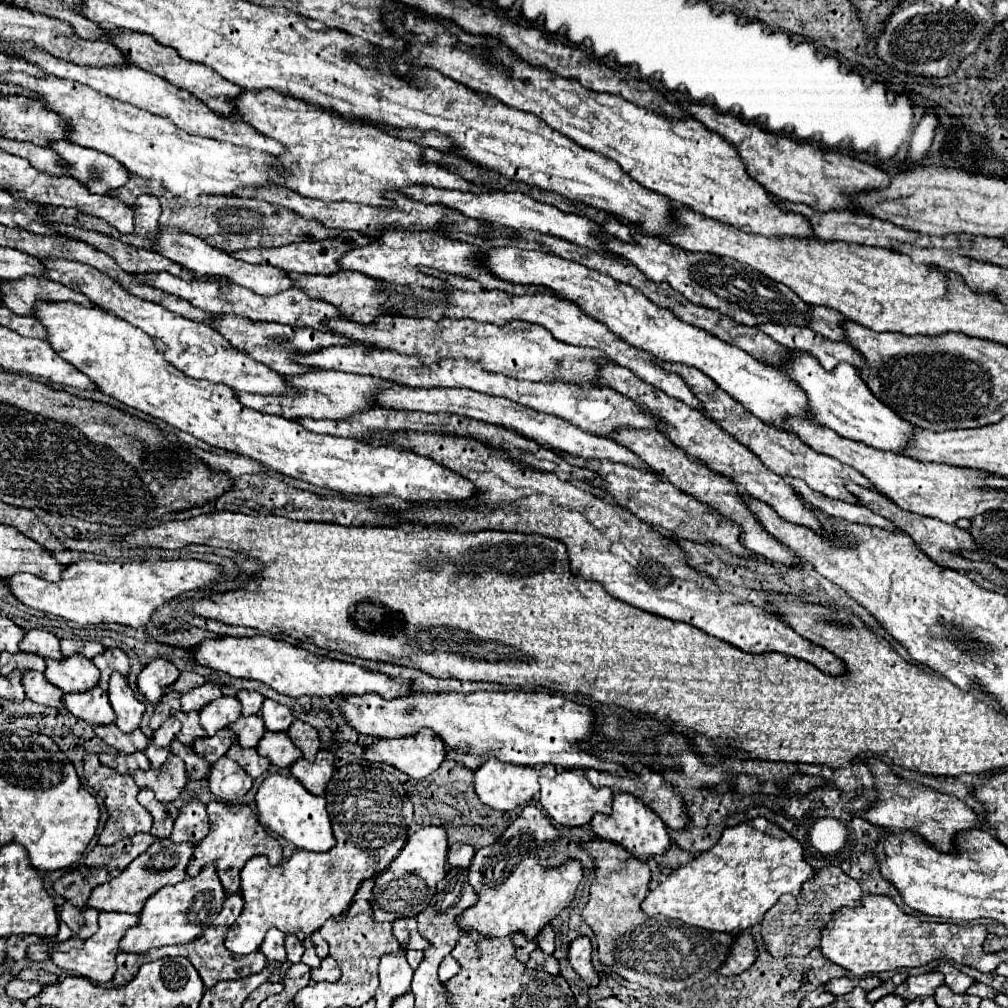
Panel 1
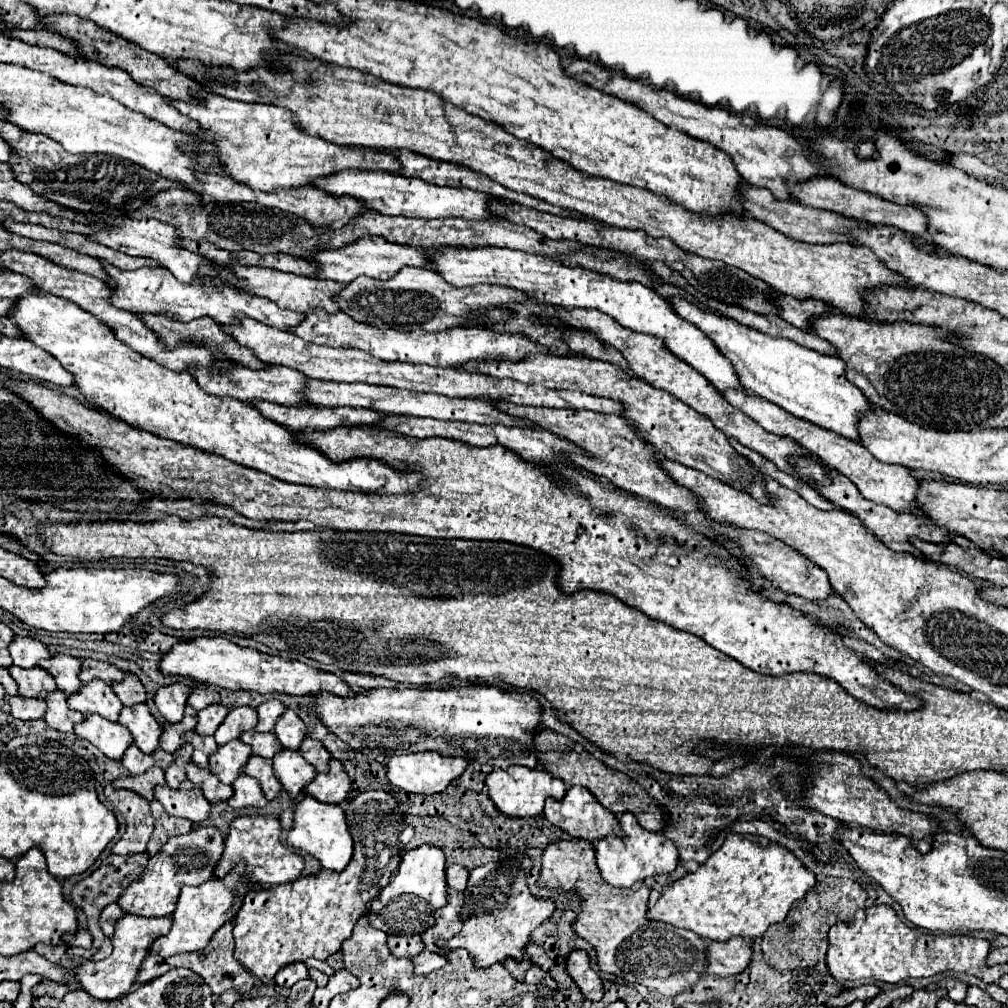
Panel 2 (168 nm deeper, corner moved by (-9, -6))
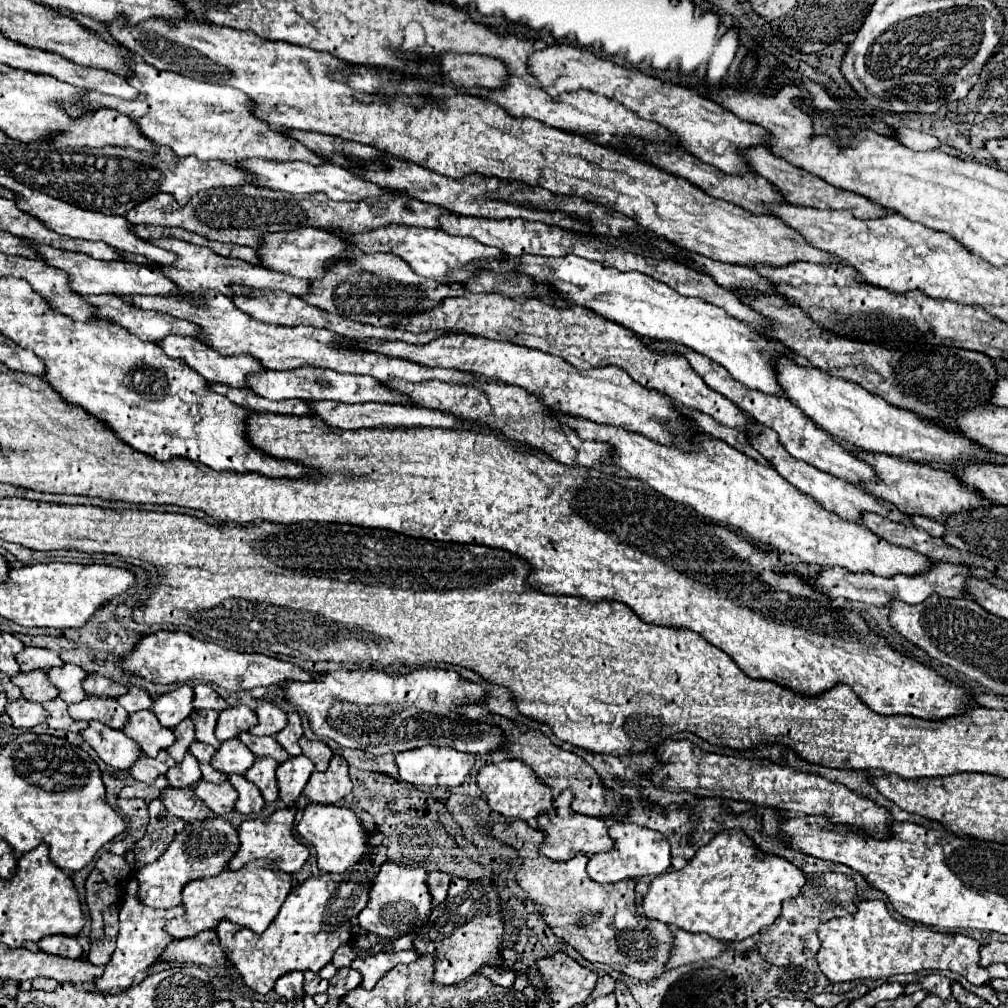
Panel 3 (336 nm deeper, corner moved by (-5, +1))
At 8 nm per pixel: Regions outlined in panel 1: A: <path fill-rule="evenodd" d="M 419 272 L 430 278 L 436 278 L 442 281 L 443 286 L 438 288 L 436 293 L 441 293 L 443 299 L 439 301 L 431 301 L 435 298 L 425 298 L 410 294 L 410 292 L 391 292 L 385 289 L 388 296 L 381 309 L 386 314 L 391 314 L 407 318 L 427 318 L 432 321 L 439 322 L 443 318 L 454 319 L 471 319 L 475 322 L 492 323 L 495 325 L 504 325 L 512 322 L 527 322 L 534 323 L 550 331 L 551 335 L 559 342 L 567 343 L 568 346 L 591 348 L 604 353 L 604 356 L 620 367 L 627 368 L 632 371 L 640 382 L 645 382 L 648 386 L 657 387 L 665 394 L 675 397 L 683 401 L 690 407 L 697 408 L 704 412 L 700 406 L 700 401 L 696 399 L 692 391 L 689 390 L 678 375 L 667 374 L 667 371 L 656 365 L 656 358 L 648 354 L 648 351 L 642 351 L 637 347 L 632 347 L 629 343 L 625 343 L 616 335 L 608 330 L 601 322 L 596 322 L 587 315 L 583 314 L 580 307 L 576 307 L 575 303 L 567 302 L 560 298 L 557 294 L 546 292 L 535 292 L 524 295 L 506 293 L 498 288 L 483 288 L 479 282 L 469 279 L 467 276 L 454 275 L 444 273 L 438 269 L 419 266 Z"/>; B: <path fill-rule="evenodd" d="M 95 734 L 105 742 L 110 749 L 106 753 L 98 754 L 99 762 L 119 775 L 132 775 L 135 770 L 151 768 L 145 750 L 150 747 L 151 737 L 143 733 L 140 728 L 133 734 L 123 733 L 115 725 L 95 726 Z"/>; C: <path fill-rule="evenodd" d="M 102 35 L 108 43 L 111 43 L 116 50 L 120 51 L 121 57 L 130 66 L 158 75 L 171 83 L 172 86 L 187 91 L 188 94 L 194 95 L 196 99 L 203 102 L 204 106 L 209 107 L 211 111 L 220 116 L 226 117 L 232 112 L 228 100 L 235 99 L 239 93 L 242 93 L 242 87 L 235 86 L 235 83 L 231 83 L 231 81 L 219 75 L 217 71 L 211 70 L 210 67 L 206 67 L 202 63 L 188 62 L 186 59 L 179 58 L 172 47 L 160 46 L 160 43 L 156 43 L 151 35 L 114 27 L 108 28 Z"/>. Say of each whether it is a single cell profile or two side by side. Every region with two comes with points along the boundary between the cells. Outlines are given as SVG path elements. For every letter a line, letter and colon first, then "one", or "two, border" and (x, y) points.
A: one
B: two, border (110, 750), (125, 754), (131, 754), (137, 750), (143, 752)
C: one

